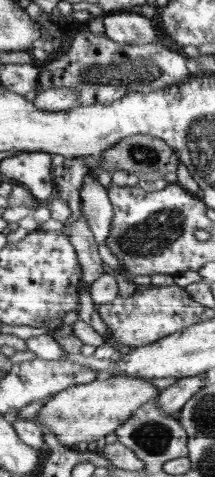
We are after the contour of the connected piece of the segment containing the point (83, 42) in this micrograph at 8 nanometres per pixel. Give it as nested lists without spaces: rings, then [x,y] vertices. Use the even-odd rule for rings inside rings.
[[[80,30],[72,38],[66,54],[62,54],[58,60],[43,63],[39,70],[38,91],[70,87],[81,94],[78,105],[104,104],[114,102],[128,92],[149,93],[182,84],[190,78],[192,74],[187,68],[186,60],[178,52],[172,52],[156,43],[126,46],[114,43],[105,34],[96,35],[90,30]]]

